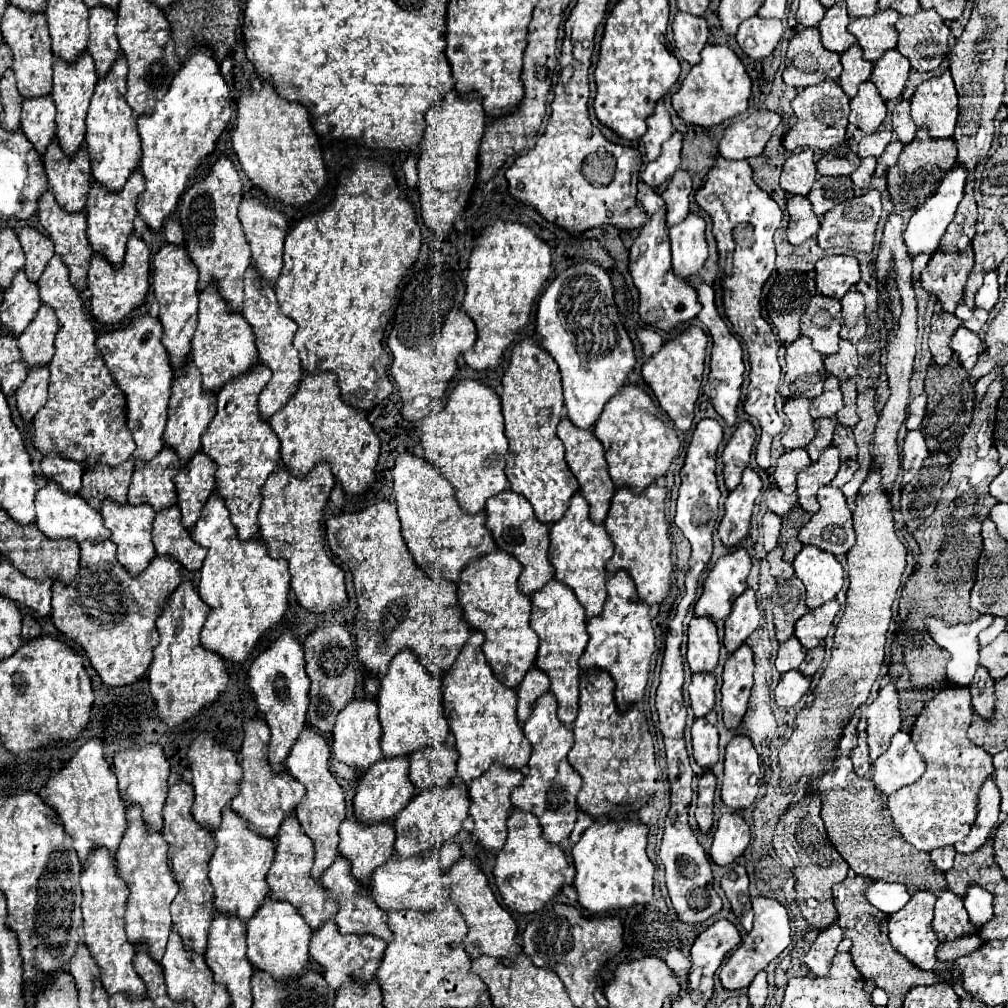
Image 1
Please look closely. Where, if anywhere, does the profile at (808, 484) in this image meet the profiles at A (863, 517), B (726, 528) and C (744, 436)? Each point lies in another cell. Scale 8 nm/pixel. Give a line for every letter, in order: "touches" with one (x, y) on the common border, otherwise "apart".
A: apart
B: apart
C: apart

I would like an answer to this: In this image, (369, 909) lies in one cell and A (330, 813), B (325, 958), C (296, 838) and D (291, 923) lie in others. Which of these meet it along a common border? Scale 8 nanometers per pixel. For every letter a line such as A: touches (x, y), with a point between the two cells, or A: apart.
A: touches (327, 868)
B: touches (358, 934)
C: touches (331, 897)
D: apart

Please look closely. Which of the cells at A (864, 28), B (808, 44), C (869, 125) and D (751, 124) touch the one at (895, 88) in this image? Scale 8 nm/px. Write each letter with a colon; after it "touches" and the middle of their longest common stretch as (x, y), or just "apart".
A: touches (883, 54)
B: apart
C: touches (876, 88)
D: apart

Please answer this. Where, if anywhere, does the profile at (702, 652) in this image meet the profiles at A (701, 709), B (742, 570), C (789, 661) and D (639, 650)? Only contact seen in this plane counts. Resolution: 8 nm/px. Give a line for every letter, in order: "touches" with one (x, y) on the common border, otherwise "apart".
A: touches (703, 672)
B: touches (705, 617)
C: apart
D: apart

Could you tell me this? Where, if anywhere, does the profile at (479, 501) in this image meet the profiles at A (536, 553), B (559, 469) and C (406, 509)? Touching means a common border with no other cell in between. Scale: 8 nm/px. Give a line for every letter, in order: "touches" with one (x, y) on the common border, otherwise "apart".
A: touches (494, 495)
B: touches (506, 438)
C: touches (453, 488)

